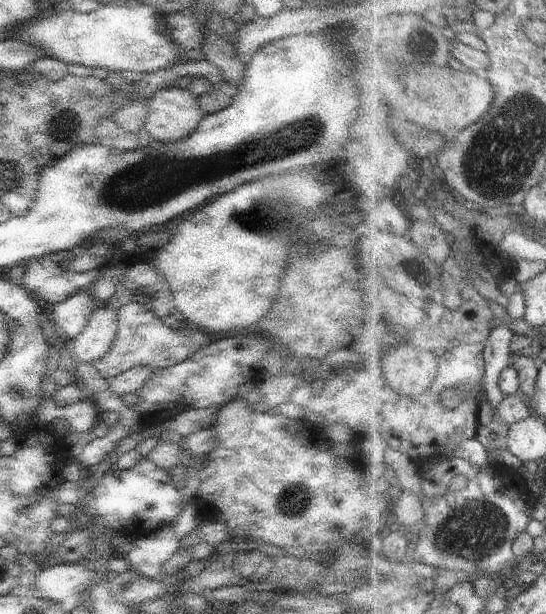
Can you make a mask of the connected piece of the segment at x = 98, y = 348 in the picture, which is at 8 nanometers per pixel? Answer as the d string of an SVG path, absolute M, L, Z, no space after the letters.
M110 304L97 307L83 331L69 344L76 363L93 363L107 355L117 328L118 310Z

